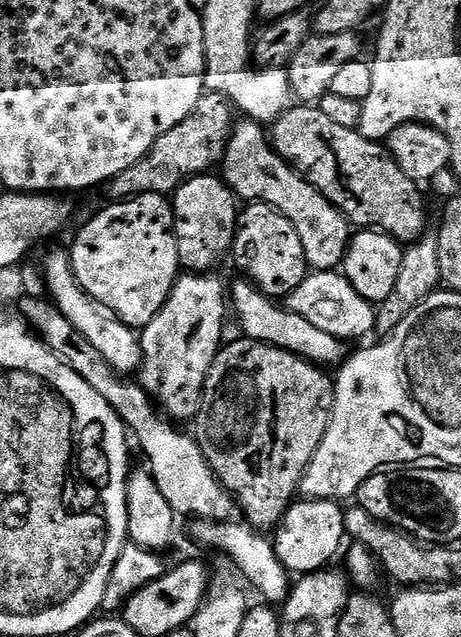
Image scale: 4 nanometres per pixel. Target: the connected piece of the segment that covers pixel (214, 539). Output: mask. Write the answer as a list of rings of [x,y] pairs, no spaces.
[[[201,519],[193,522],[191,525],[193,526],[193,537],[196,538],[202,546],[209,547],[212,551],[225,551],[225,553],[228,554],[229,561],[233,563],[231,566],[235,568],[249,584],[252,582],[253,585],[256,586],[257,593],[264,598],[261,600],[267,601],[272,605],[283,604],[290,590],[290,573],[278,561],[273,540],[269,538],[267,534],[257,531],[255,527],[252,527],[246,521],[219,523],[213,519]]]

